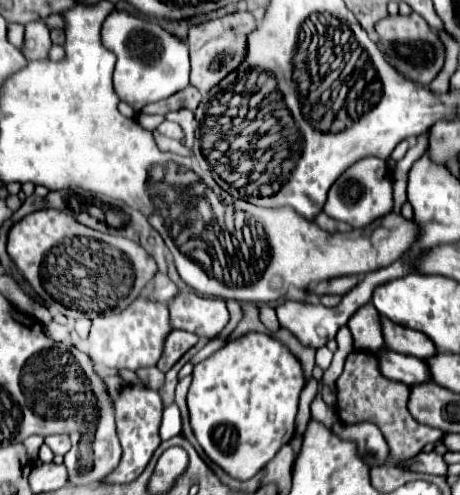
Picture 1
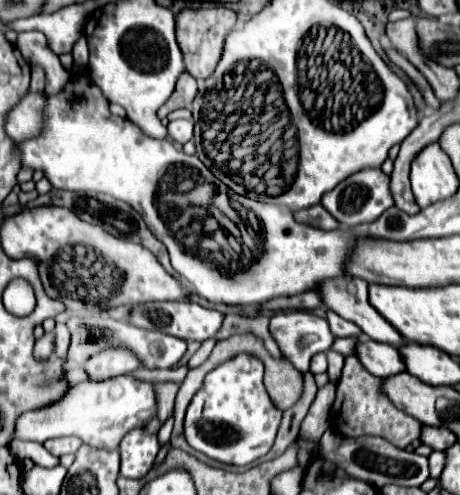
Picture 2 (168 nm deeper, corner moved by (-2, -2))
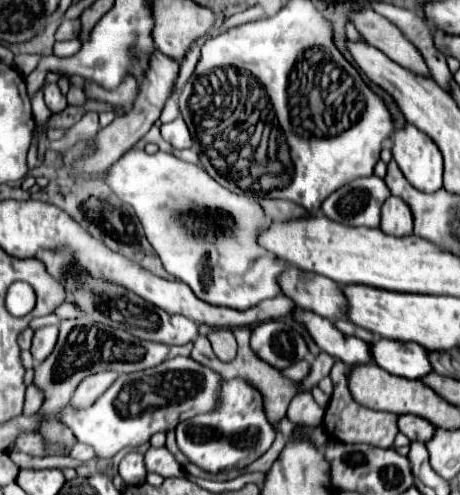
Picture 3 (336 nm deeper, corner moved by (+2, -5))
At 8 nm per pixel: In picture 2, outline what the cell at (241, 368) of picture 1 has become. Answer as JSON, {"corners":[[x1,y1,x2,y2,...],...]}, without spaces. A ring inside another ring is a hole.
{"corners":[[238,354,210,370,186,412,188,444,208,458,232,466,248,466,268,454,282,422,282,410,270,402,262,376,264,364,252,354]]}

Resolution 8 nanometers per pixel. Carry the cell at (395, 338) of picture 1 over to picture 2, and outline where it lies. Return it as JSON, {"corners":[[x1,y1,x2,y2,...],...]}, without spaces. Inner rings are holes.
{"corners":[[350,278,348,280,330,280,328,284,320,284,320,292,324,292,324,304,344,316,346,320,352,320,360,330,370,336,376,342,384,342,390,346,404,346,406,340,392,324,388,324,386,318,372,308,368,302,368,282,362,278]]}

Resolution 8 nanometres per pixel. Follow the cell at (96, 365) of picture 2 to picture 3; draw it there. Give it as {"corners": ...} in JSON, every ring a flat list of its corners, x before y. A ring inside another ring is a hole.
{"corners":[[102,371,100,375,90,375,88,379,84,379,84,383,80,383,78,389,74,391,72,407,74,409,90,407,116,381,116,377,118,375,114,371]]}

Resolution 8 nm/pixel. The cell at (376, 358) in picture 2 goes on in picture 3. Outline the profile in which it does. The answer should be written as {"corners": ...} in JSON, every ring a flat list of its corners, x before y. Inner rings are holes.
{"corners":[[296,307,292,311,292,319,308,331,312,341,320,347,320,351,332,355,334,359,338,359,346,365,372,363,370,345,358,337,350,337,350,335,336,331,336,327,330,319,320,317,312,311,304,311,300,307]]}

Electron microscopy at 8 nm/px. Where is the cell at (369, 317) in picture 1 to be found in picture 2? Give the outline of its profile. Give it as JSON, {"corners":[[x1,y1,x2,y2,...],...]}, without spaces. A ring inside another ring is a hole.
{"corners":[[336,338,332,348,338,350,340,354,344,354,344,356,350,356,350,354,354,354,356,344,358,344,358,338]]}

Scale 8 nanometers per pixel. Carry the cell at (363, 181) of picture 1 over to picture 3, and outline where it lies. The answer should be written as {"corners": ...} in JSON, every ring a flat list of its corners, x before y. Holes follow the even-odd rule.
{"corners":[[372,175,356,179,334,191,324,203,322,213,342,225,380,225,380,209,390,197,384,179]]}

